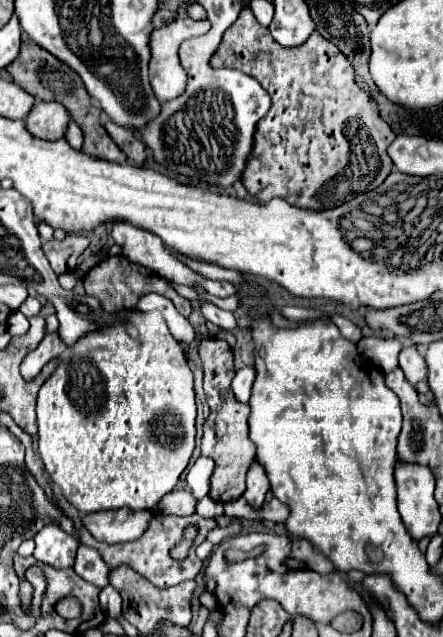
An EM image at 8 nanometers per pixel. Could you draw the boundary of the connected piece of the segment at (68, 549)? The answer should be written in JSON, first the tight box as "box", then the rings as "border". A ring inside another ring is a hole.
{"box":[32,523,78,569],"border":[[[56,523],[42,527],[42,531],[38,531],[38,535],[34,537],[34,543],[36,543],[36,549],[32,555],[38,561],[54,569],[66,569],[74,565],[78,543],[74,541],[72,535],[62,531]]]}

